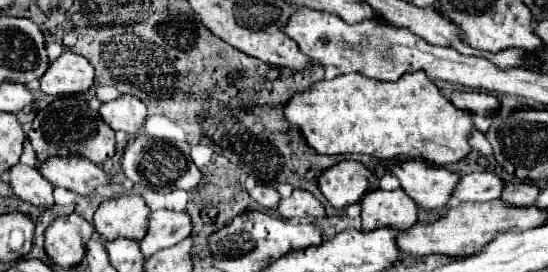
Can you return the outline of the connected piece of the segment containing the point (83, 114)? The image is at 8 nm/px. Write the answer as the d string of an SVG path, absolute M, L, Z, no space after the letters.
M73 96L57 98L47 108L39 110L33 128L27 132L39 160L49 156L83 156L95 164L103 164L115 154L115 132L101 120L101 116L91 116L89 106Z

